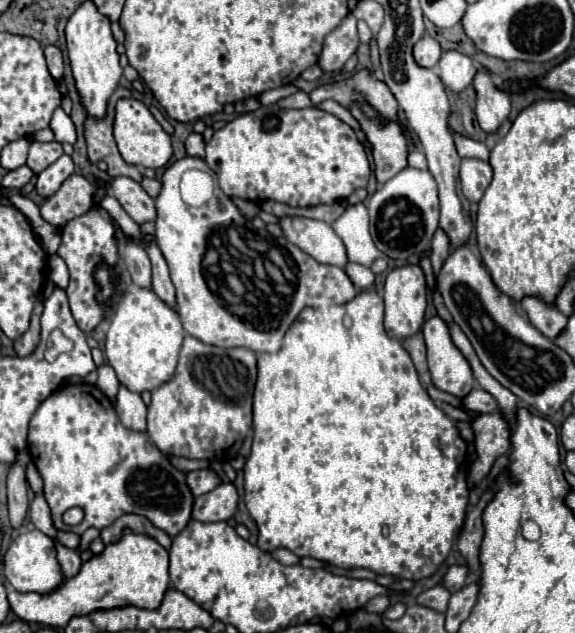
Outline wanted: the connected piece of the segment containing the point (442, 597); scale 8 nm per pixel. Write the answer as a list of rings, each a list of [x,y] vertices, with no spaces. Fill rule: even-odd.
[[[436,585],[436,587],[420,593],[416,597],[416,603],[424,605],[424,607],[430,607],[434,611],[444,613],[446,611],[446,605],[448,605],[448,599],[450,599],[450,591],[444,585]]]

